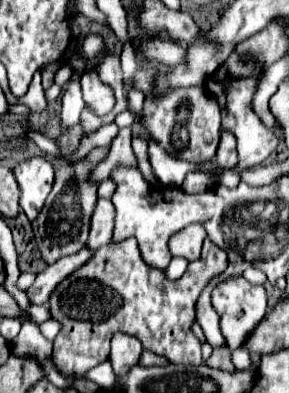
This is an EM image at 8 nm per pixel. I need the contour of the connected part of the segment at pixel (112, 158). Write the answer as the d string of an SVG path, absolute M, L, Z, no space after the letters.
M129 127L119 131L119 135L113 139L109 147L109 157L103 163L99 163L99 167L95 167L93 171L93 179L97 179L97 183L103 181L105 177L111 177L113 169L117 167L137 167L137 159L131 149L131 139L132 130Z

